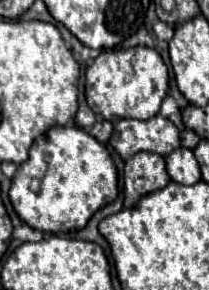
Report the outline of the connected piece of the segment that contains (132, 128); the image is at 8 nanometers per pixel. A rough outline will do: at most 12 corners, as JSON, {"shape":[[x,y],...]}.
{"shape":[[160,114],[114,124],[110,144],[124,160],[142,150],[166,156],[180,132]]}

